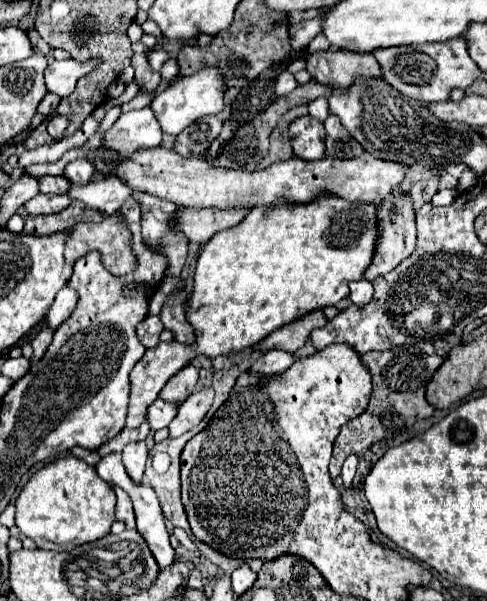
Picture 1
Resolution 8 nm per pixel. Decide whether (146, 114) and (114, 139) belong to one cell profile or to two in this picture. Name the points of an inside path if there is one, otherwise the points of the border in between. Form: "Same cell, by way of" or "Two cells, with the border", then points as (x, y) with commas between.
Same cell, by way of (133, 129), (128, 138)

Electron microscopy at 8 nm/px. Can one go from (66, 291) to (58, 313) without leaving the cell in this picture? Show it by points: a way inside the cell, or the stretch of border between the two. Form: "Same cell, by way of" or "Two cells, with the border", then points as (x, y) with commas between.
Same cell, by way of (66, 302)

